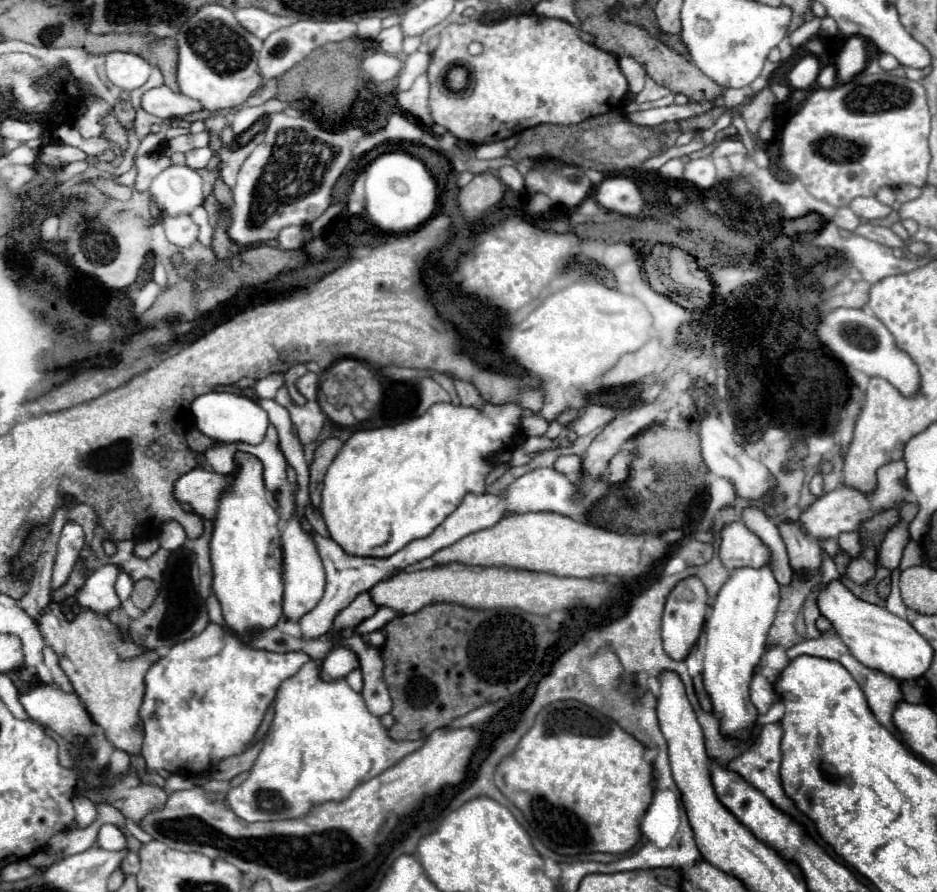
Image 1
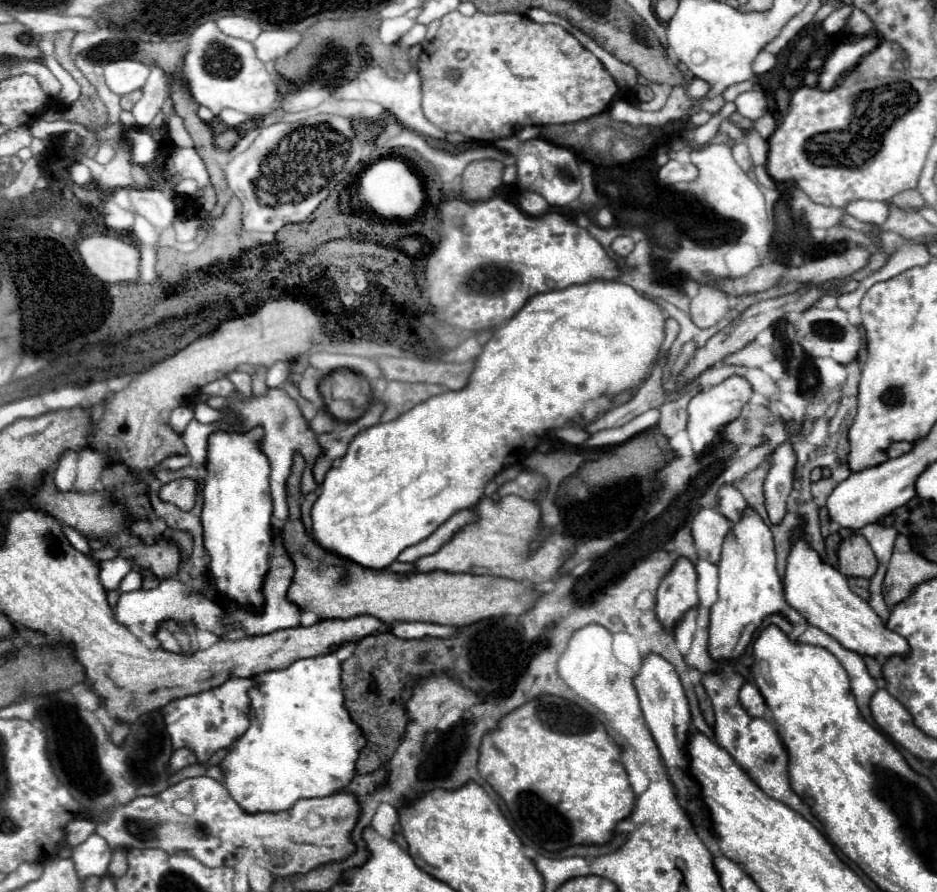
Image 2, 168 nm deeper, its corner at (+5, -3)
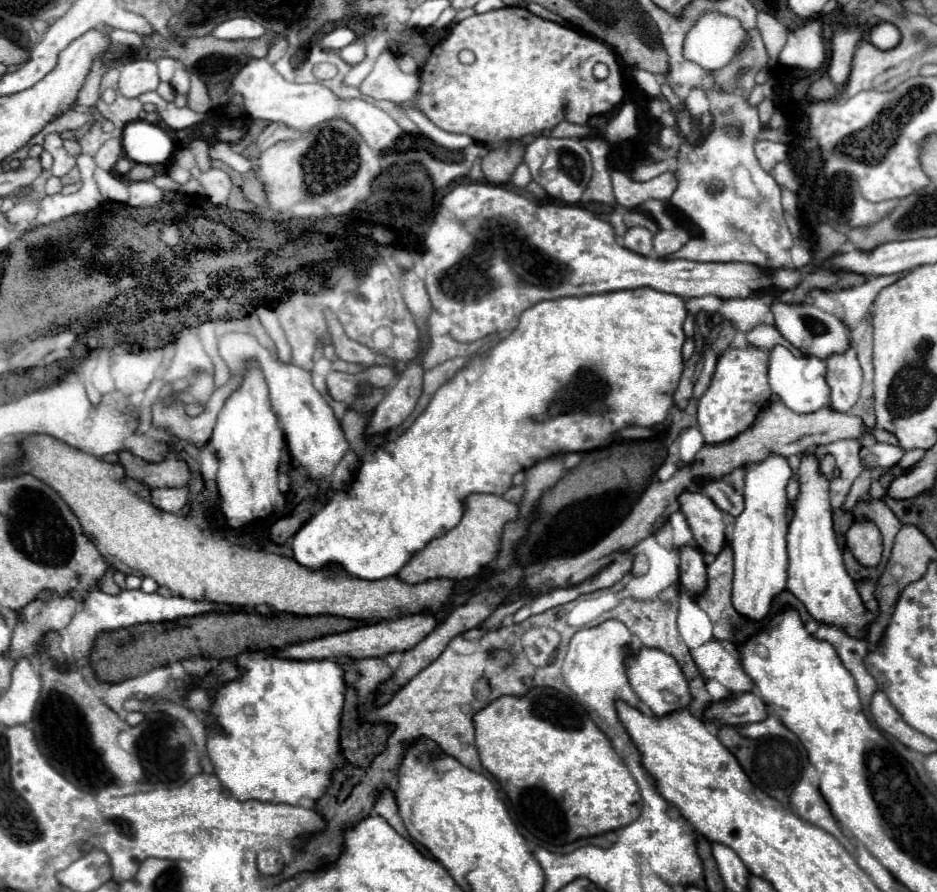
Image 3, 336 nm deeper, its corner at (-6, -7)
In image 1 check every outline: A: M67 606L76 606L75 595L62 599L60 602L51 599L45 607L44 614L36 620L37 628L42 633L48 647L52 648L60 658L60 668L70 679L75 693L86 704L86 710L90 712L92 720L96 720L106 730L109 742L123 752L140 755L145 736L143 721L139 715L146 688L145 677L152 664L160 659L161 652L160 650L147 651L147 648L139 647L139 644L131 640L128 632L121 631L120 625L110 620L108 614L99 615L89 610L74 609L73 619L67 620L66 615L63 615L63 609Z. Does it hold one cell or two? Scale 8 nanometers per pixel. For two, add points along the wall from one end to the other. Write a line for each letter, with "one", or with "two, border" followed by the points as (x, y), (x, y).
A: one

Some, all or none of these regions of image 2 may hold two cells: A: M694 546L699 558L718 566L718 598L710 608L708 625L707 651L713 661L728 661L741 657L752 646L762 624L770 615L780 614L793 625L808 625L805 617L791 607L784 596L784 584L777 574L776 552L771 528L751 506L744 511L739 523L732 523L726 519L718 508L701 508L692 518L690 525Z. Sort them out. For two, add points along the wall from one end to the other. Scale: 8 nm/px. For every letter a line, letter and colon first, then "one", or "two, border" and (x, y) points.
A: two, border (733, 523), (732, 528), (722, 542), (718, 565)

